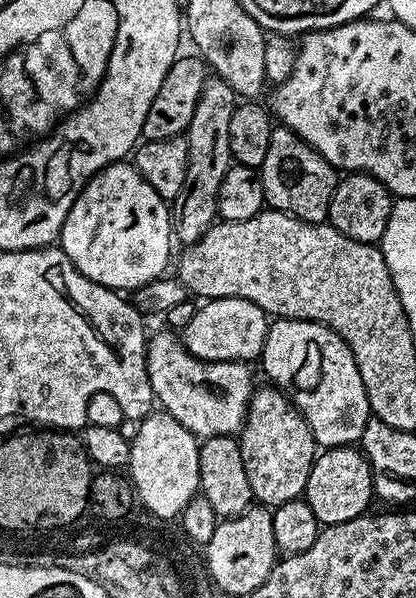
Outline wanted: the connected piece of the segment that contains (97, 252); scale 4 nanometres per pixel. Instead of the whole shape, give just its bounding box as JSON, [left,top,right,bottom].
[58,163,174,290]

